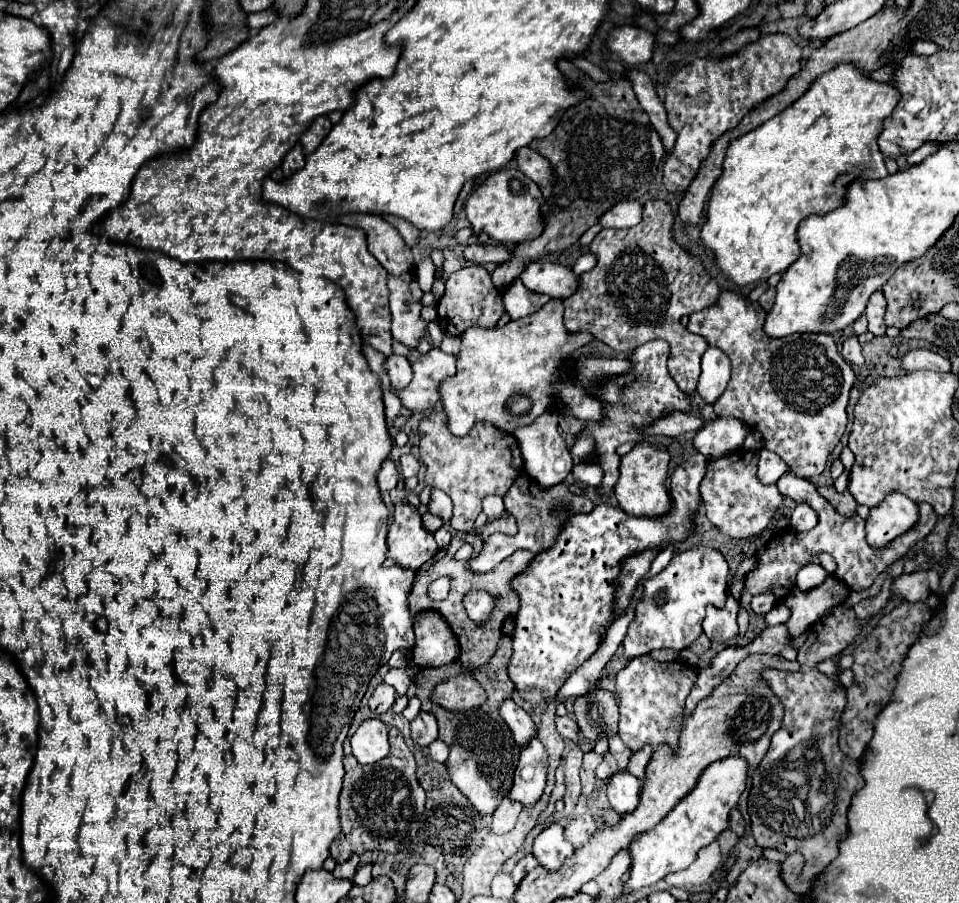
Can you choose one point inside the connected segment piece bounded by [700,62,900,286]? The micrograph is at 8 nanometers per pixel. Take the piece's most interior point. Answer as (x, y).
(801, 162)

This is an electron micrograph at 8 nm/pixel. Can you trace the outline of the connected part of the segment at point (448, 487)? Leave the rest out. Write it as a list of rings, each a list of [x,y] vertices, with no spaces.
[[[434,410],[426,414],[426,418],[420,422],[420,460],[426,464],[426,484],[432,484],[434,488],[444,490],[452,502],[454,502],[454,516],[450,520],[452,530],[456,532],[470,532],[474,528],[476,516],[482,512],[482,498],[488,494],[504,496],[512,482],[522,472],[522,456],[518,442],[512,434],[492,428],[488,422],[476,422],[474,430],[466,436],[454,436],[448,430],[448,418],[444,410]]]

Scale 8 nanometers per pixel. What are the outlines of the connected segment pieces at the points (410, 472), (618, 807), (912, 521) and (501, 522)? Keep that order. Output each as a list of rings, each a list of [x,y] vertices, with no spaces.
[[[404,454],[400,458],[400,472],[404,478],[410,478],[410,476],[418,476],[418,470],[420,470],[420,462],[412,456],[412,454]]]
[[[628,772],[614,774],[606,792],[610,808],[616,810],[620,816],[634,812],[640,800],[640,790],[642,784],[638,778],[632,778]]]
[[[890,494],[876,510],[870,510],[866,542],[872,550],[888,546],[892,540],[912,530],[920,520],[918,504],[902,494]]]
[[[504,514],[504,518],[498,518],[484,526],[484,534],[492,532],[504,532],[504,534],[516,534],[516,520],[510,514]]]

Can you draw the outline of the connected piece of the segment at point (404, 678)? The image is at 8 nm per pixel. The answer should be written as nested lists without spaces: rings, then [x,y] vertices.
[[[393,668],[384,677],[384,682],[393,686],[398,696],[405,695],[412,679],[406,673],[405,668]]]

